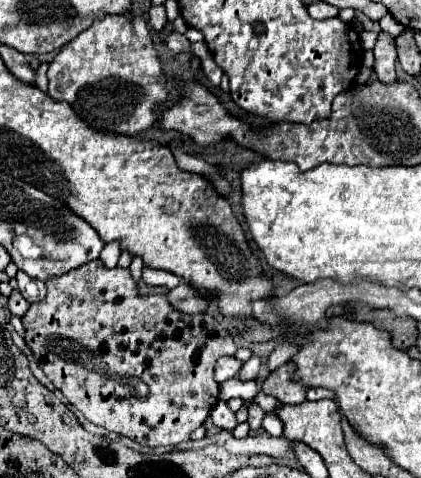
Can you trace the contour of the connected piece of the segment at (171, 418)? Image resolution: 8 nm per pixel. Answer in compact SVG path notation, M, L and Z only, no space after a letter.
M100 260L88 262L76 270L70 270L70 274L64 274L62 278L54 278L50 282L46 282L48 286L48 296L42 302L34 302L30 306L30 310L26 312L26 316L22 318L24 326L26 326L26 334L24 340L30 346L30 350L34 352L40 368L46 372L46 376L50 378L50 382L62 390L62 394L68 398L70 404L74 404L90 422L128 436L132 440L136 440L142 446L174 446L182 440L190 438L190 432L196 430L198 426L204 424L204 420L208 418L210 410L216 406L218 402L218 382L214 380L214 364L220 356L232 356L234 354L234 340L230 336L228 330L224 330L212 316L204 314L194 314L194 316L186 316L186 314L178 314L178 310L174 310L170 306L170 302L166 302L166 294L156 294L156 296L140 296L136 282L130 276L128 268L104 268Z

